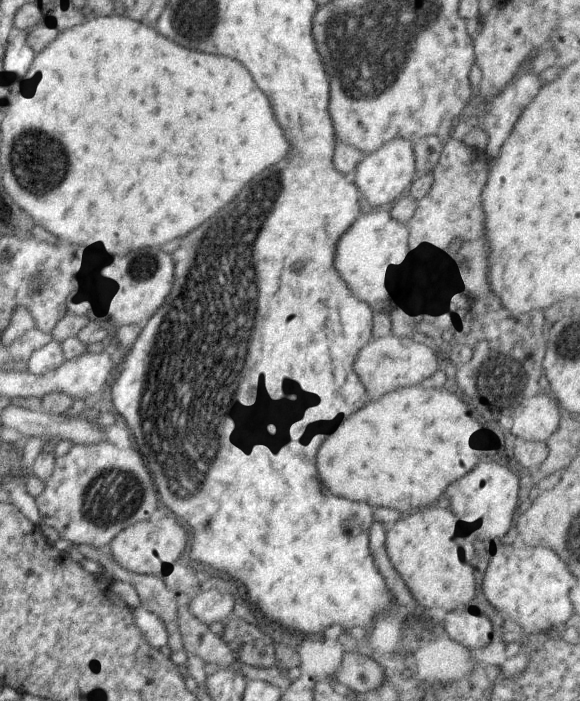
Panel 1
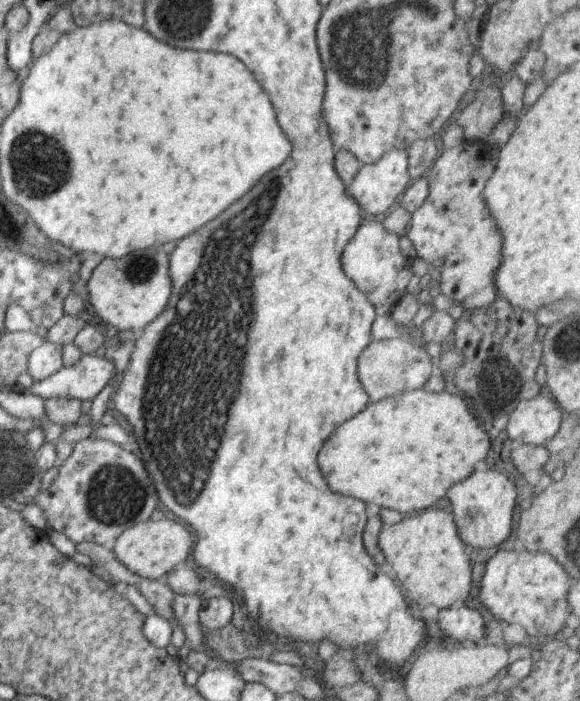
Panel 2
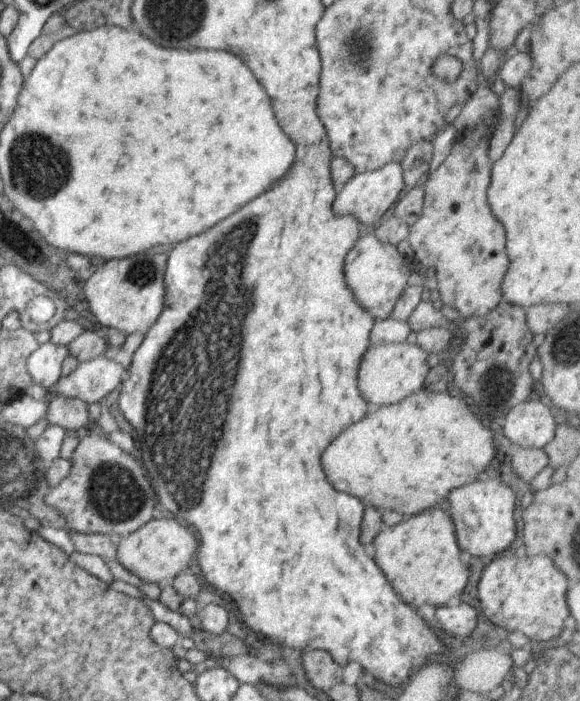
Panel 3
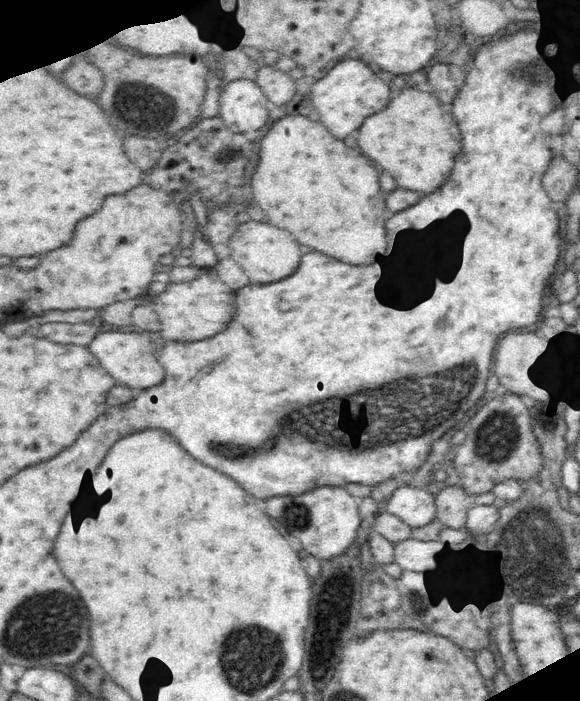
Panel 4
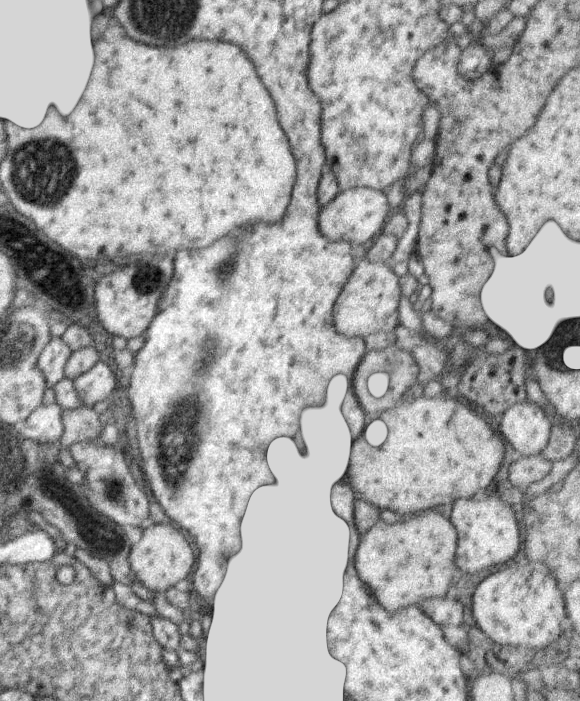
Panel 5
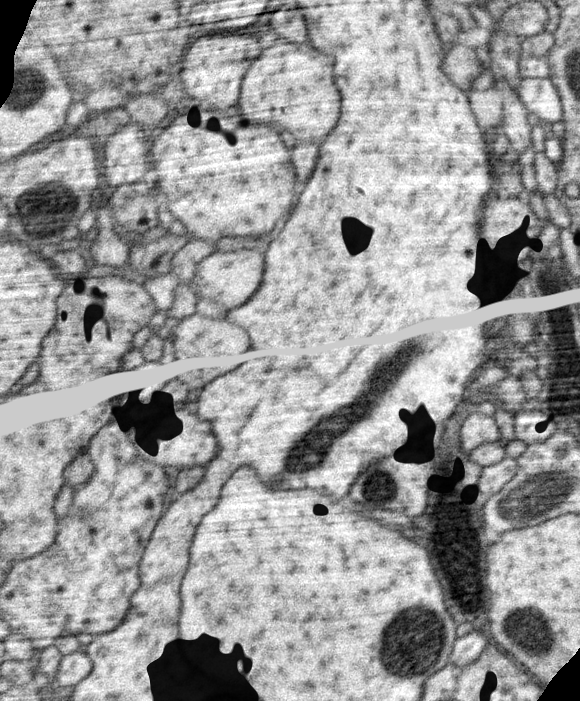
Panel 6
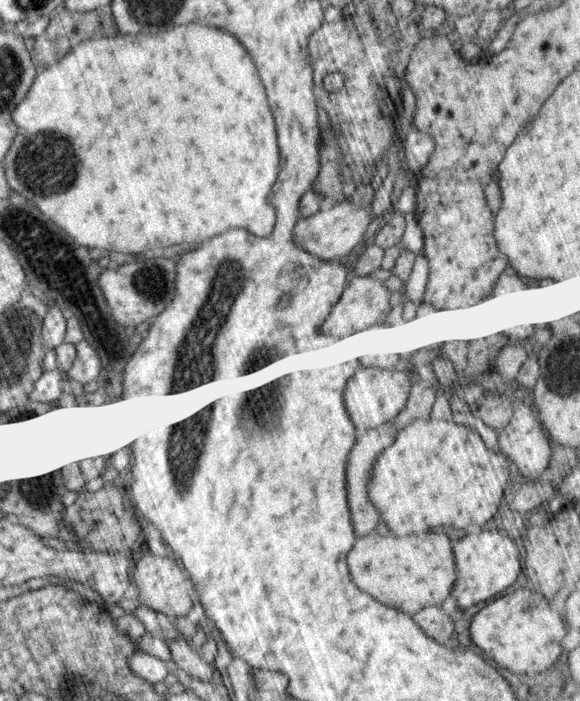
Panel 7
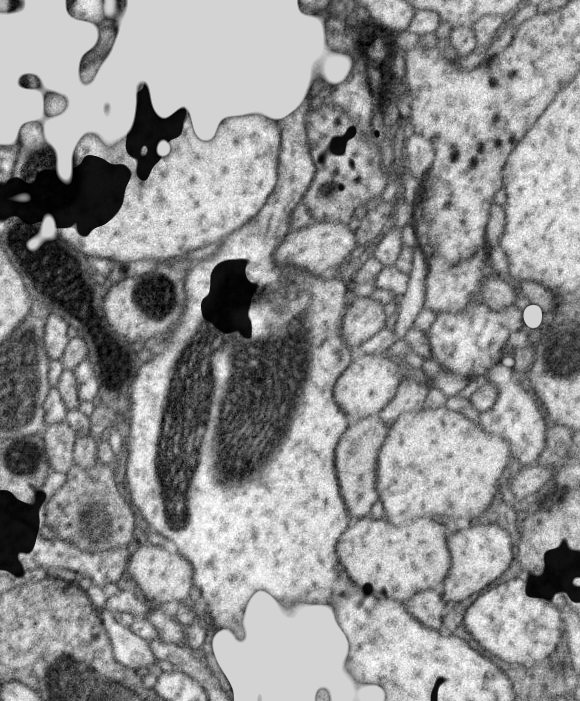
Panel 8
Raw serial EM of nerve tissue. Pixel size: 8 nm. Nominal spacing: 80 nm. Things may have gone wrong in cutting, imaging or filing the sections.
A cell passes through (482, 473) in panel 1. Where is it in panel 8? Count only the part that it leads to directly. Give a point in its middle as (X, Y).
(513, 623)

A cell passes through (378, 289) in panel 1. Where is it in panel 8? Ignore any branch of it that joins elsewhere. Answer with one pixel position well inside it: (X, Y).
(366, 318)

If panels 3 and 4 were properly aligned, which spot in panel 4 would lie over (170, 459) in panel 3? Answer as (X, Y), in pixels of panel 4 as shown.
(443, 403)

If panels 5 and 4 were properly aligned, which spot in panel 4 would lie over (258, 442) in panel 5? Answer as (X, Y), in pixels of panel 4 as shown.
(386, 334)

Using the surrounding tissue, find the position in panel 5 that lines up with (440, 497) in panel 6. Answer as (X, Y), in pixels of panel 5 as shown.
(93, 308)

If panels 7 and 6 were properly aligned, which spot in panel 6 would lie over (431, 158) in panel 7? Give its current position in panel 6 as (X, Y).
(75, 455)

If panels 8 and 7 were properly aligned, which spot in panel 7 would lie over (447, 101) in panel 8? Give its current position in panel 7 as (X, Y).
(446, 97)

